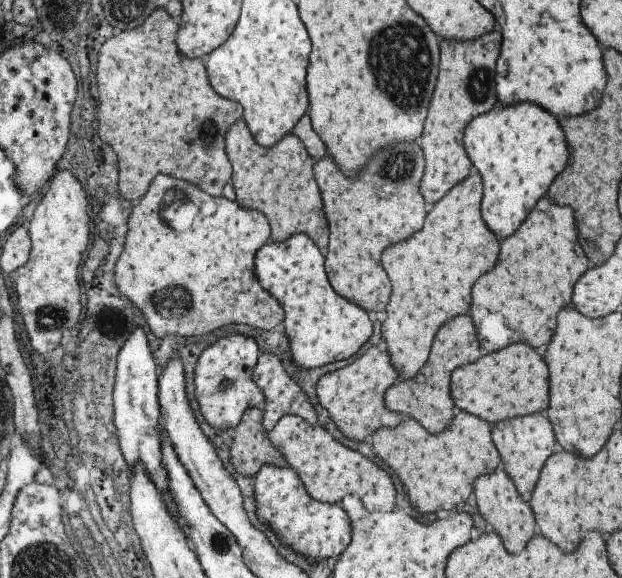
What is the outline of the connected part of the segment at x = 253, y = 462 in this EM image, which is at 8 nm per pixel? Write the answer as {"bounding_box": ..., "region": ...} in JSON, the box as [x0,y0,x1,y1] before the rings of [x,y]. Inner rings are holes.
{"bounding_box":[229,407,286,477],"region":[[[261,407],[247,408],[234,429],[235,445],[231,448],[229,457],[233,468],[241,476],[253,477],[263,464],[271,464],[277,468],[286,465],[281,452],[269,442],[263,431],[262,415]]]}

